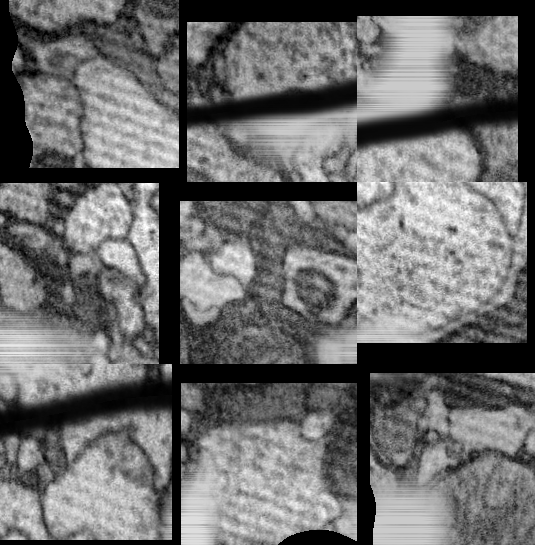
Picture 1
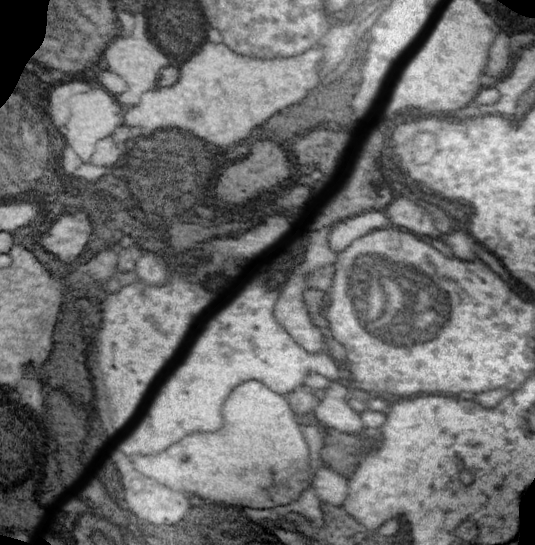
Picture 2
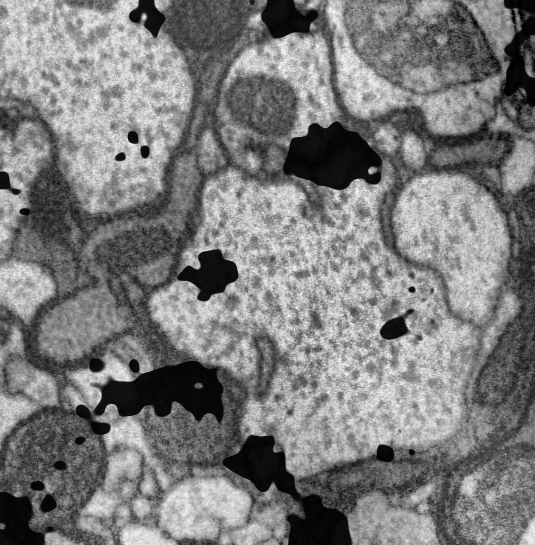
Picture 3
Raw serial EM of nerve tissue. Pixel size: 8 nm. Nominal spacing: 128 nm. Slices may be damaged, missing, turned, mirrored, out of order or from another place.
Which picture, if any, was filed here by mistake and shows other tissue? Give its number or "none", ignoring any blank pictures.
none

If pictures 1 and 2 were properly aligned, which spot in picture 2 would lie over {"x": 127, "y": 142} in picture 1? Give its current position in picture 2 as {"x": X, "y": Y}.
{"x": 226, "y": 84}

